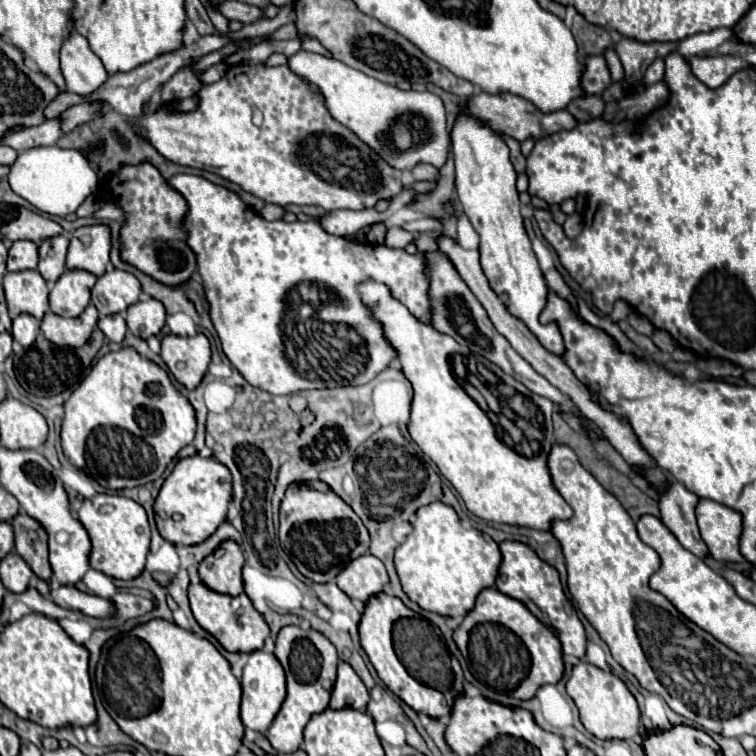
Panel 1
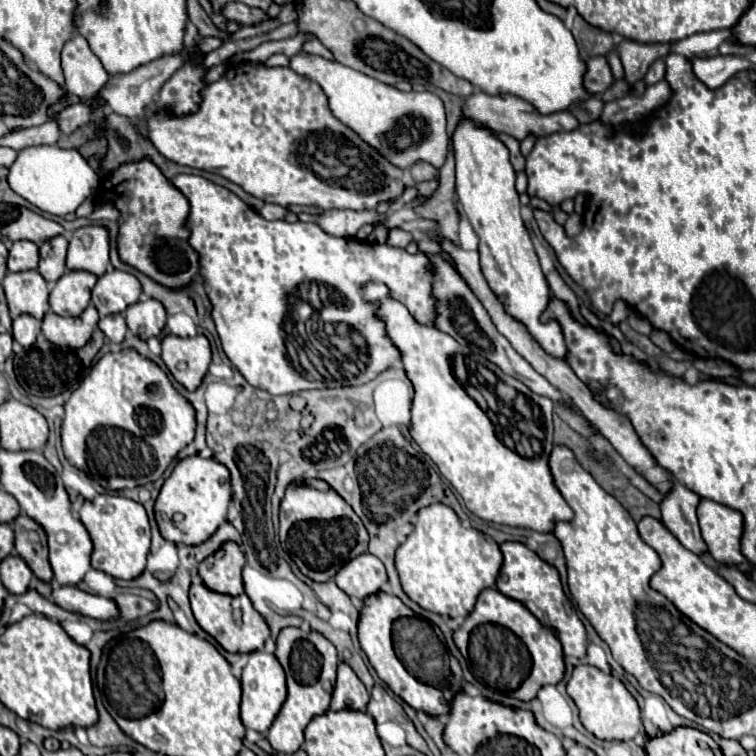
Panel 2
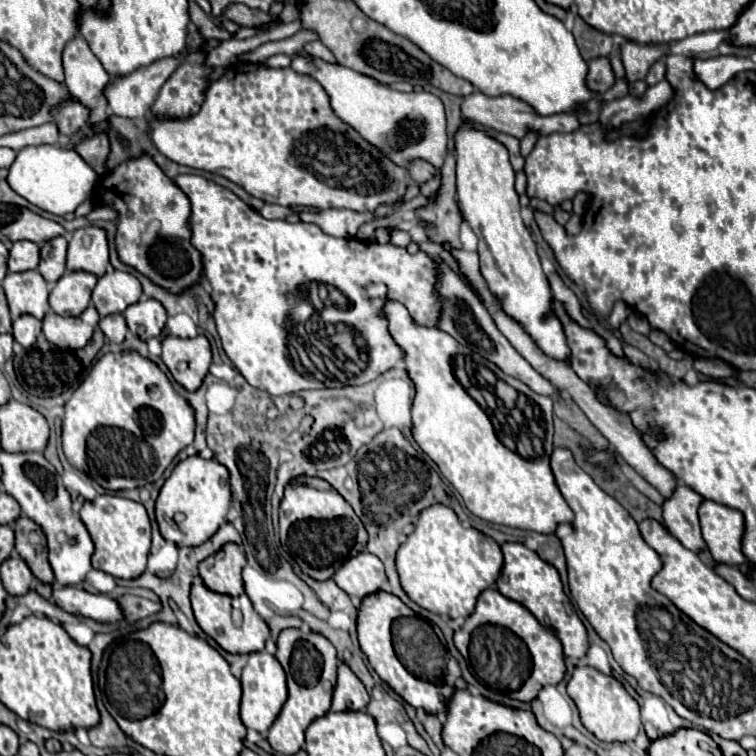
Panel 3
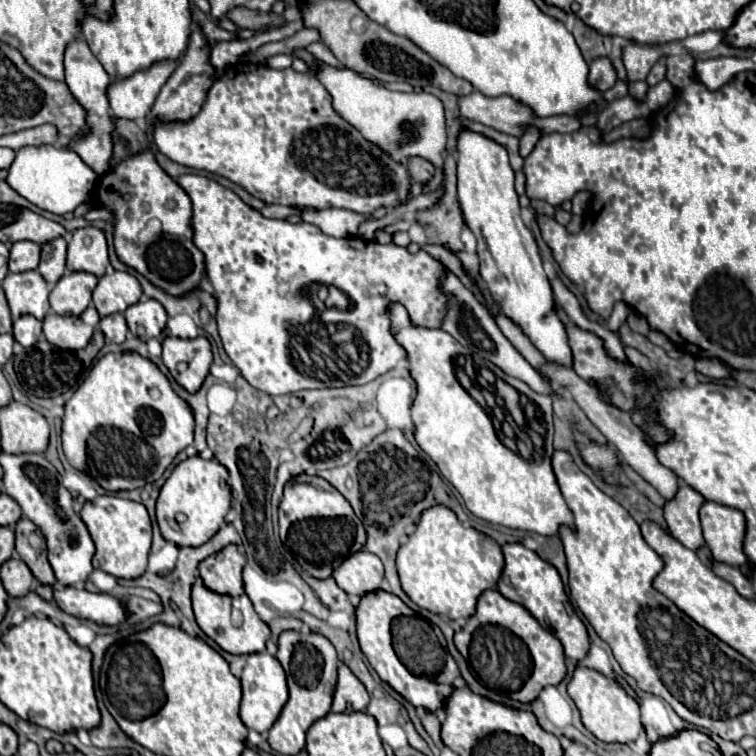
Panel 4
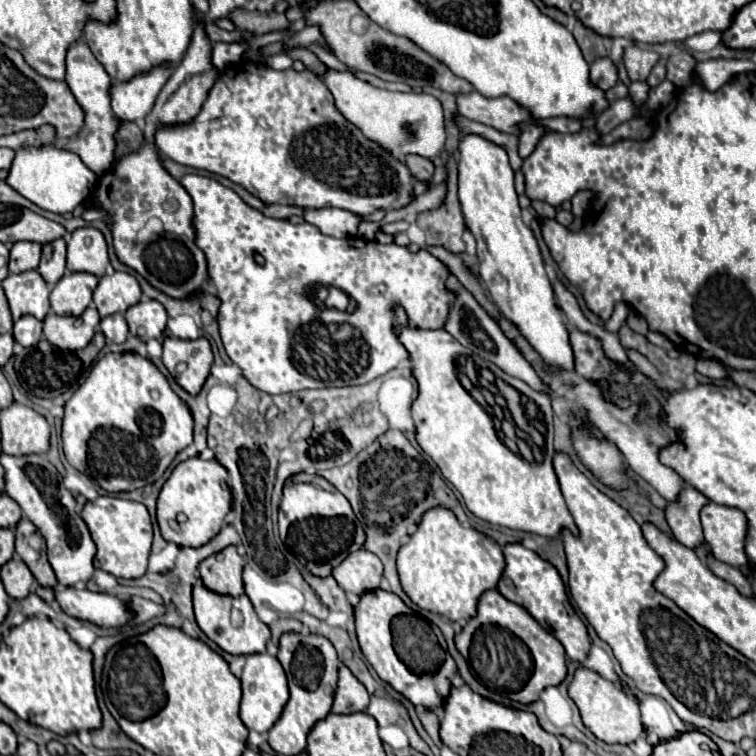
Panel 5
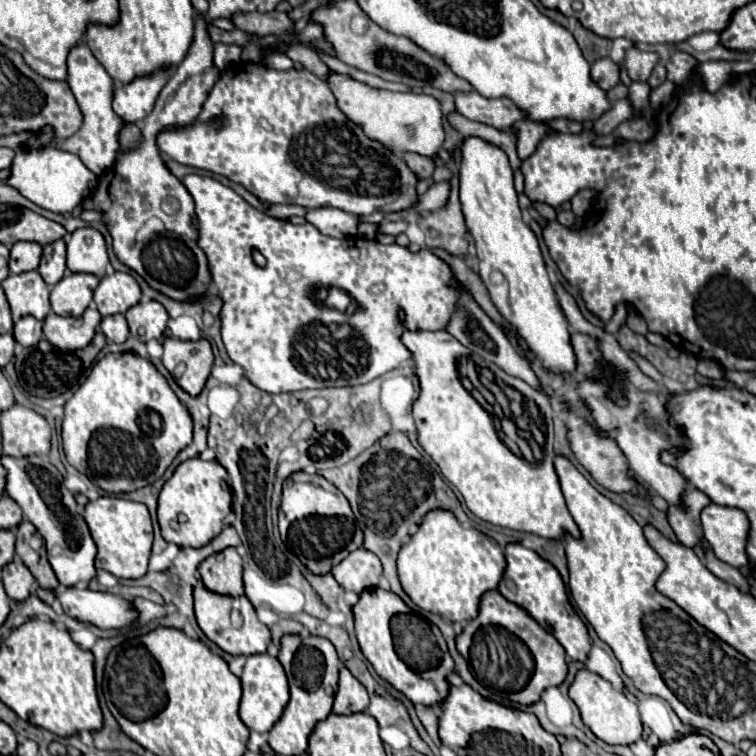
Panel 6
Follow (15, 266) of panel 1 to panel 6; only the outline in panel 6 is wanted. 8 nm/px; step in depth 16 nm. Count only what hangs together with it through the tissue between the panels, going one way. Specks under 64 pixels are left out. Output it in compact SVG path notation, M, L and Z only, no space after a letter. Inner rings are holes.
M16 242L10 248L10 272L22 274L28 270L36 270L40 264L42 246L36 242Z

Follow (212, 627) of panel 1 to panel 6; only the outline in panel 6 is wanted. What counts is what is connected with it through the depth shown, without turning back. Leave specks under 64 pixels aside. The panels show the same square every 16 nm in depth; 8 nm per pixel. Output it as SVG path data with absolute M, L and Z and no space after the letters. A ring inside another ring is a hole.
M198 582L194 588L194 608L196 608L196 618L198 618L202 632L224 652L234 654L234 656L236 654L250 656L250 654L266 652L266 648L270 644L270 630L258 620L256 610L246 595L231 597L214 594L214 592L206 590L206 586L202 582ZM234 614L238 614L238 620L234 620ZM228 618L230 618L230 622L228 622Z

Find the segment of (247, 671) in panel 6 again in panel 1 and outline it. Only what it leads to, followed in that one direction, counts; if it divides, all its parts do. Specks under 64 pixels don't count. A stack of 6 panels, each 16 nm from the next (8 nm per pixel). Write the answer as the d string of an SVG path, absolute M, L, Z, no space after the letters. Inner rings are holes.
M264 650L252 652L242 674L242 708L240 708L242 724L250 730L264 734L270 728L274 716L278 714L284 698L286 698L286 678L276 656Z

